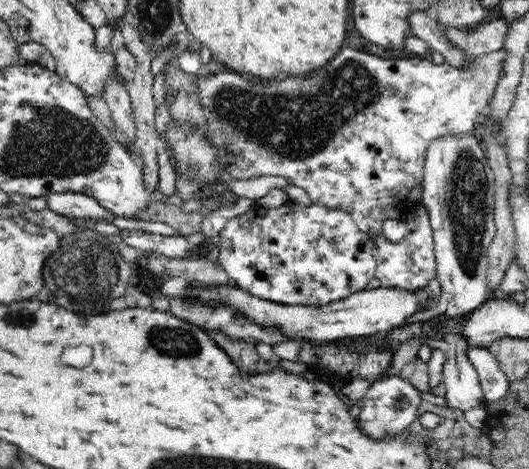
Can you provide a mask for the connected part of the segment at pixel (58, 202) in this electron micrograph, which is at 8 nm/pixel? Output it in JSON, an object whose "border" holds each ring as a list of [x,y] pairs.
{"border":[[[79,193],[49,194],[47,204],[62,215],[93,220],[117,220],[114,210],[101,205],[98,199]]]}

